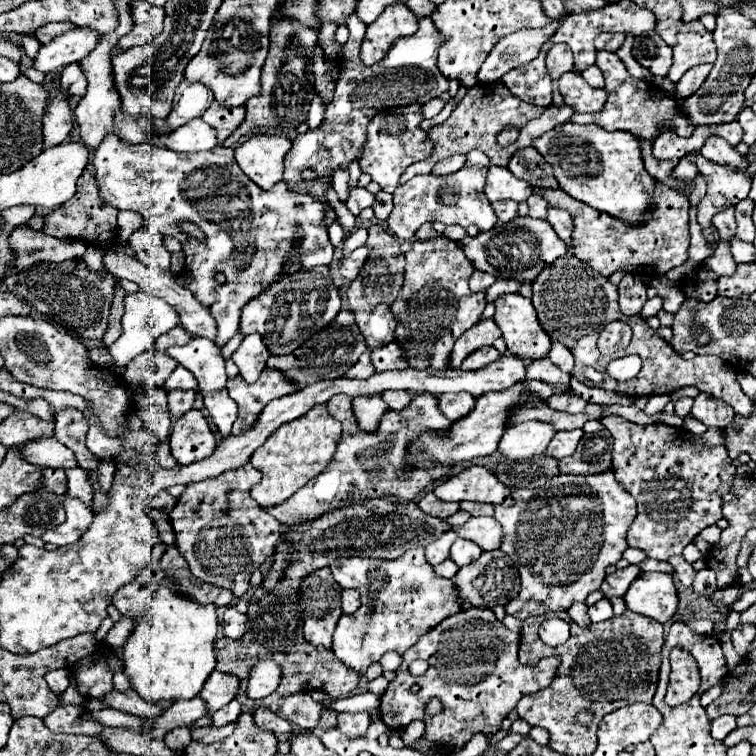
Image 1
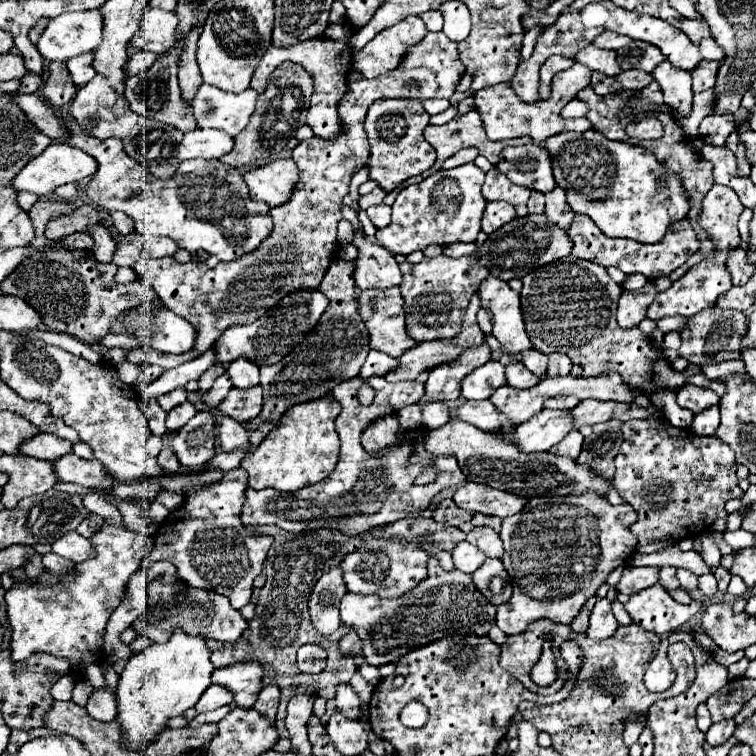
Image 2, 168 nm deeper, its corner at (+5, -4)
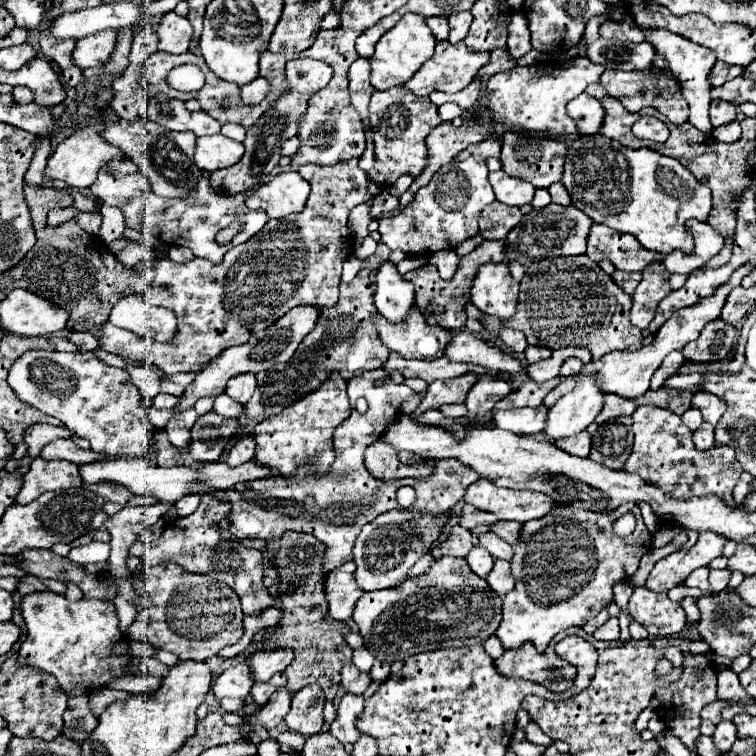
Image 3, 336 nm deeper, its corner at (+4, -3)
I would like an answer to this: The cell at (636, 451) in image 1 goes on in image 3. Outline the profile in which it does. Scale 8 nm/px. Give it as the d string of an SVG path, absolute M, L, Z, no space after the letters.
M639 406L633 414L633 452L625 462L627 472L639 474L645 482L665 490L671 496L705 496L717 494L729 506L735 504L731 490L737 484L743 468L735 458L735 450L729 446L715 446L709 452L699 452L693 446L691 430L683 426L681 418L671 410L657 408L657 406Z

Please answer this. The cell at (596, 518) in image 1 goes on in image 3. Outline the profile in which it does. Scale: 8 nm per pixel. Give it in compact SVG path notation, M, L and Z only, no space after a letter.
M633 504L631 512L637 518L637 526L625 538L613 534L613 522L621 516L619 512L581 512L579 520L531 520L523 524L521 542L513 546L515 556L511 560L517 584L503 598L503 620L495 632L503 650L531 642L543 652L555 634L571 626L583 626L613 602L613 586L629 580L639 568L641 556L651 548L651 534L643 524L639 506Z

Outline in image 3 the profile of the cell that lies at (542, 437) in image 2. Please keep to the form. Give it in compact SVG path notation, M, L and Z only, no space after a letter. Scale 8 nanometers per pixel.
M597 372L581 374L573 392L559 398L559 402L549 408L545 434L553 440L563 436L575 436L583 432L601 412L605 392L599 390Z

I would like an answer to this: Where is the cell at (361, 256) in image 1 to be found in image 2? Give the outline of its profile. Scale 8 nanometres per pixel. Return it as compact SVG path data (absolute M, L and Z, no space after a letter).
M354 231L352 243L358 247L358 257L354 267L354 281L358 289L370 289L370 287L384 289L400 285L402 281L400 267L390 251L386 251L382 245L368 241L358 231Z

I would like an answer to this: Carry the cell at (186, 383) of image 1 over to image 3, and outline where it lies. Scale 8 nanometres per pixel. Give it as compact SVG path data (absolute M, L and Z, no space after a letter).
M163 392L153 400L153 406L155 406L155 408L175 408L177 404L179 404L179 398L177 398L177 396L163 394Z

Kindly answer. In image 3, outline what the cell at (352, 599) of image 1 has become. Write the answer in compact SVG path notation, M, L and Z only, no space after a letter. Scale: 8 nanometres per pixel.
M443 556L413 580L395 588L365 592L357 600L353 622L365 640L365 648L377 660L395 662L417 652L483 644L501 622L501 606L501 598L483 578L473 574L465 558Z

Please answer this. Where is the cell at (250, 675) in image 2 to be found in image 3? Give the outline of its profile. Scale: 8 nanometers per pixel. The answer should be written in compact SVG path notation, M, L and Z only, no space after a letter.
M275 648L275 650L259 650L245 658L247 664L251 664L255 682L267 682L273 674L283 672L291 662L293 654L287 648Z

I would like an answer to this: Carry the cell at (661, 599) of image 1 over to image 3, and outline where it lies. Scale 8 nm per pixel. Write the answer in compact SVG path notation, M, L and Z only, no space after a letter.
M645 586L633 588L629 610L633 620L639 622L651 638L673 636L685 628L685 610L681 604L669 600L667 594L657 594Z

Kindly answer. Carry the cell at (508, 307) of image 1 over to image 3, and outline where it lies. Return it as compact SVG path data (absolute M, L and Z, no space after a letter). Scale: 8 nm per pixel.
M505 262L481 266L469 292L471 302L479 310L497 318L511 318L515 314L517 294L519 282L513 280Z

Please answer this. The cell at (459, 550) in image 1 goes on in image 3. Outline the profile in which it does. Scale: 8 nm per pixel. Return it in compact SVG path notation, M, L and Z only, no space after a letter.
M475 546L475 548L469 552L467 562L469 562L471 570L473 570L477 576L485 578L485 576L491 572L491 566L493 566L495 560L491 558L491 554L487 554L487 550L483 550L481 546Z

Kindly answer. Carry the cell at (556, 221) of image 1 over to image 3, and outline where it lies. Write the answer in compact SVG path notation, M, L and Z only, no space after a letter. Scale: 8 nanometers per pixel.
M561 182L551 184L547 190L549 190L549 194L551 194L555 204L561 204L561 206L569 206L571 204L571 198L569 198L569 194L567 194L567 190L565 190L565 186Z

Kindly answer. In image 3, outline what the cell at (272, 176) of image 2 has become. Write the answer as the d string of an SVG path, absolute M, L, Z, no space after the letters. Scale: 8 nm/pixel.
M299 172L277 174L271 182L247 194L249 210L265 210L269 218L285 218L287 214L303 210L311 186Z

